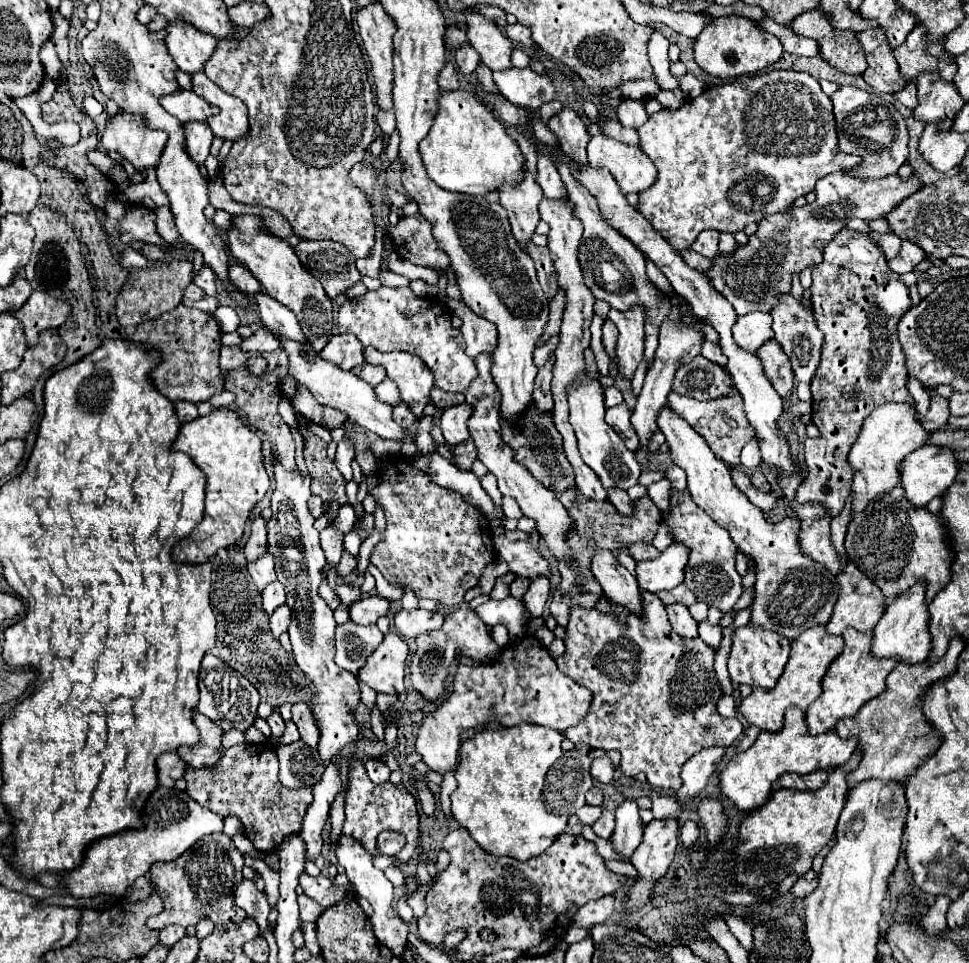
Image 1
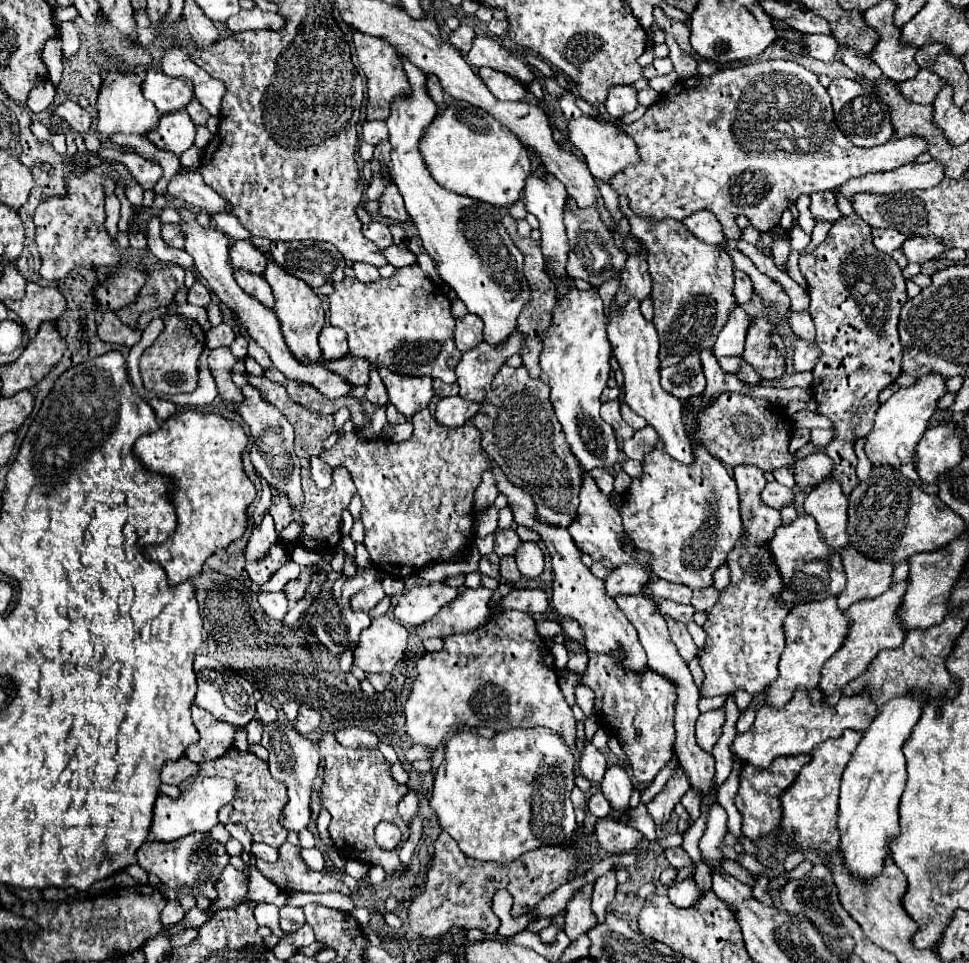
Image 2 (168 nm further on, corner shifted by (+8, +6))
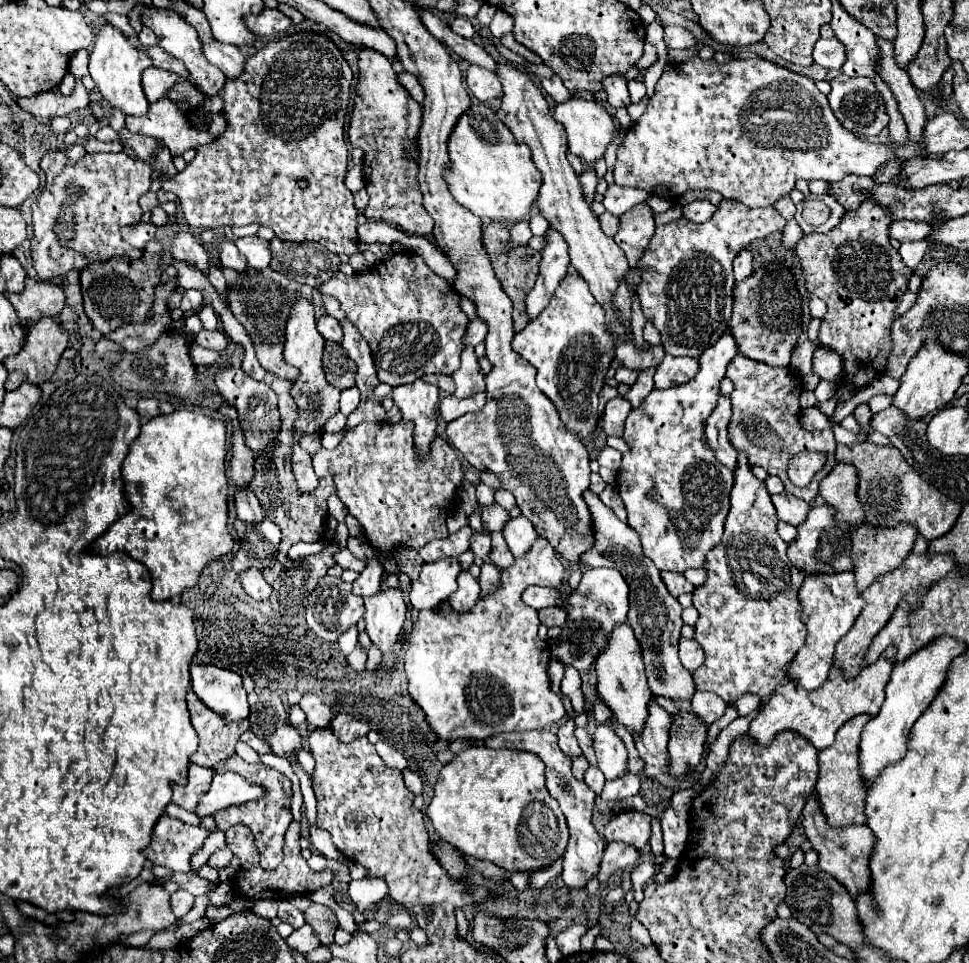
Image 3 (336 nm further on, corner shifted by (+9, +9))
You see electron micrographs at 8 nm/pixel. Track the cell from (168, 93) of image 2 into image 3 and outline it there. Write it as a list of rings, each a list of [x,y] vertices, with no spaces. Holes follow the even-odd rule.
[[[151,66],[143,72],[143,78],[141,78],[141,84],[143,84],[143,90],[145,90],[145,96],[147,100],[153,104],[157,102],[159,98],[163,98],[167,94],[167,90],[179,80],[179,76],[175,72],[167,72],[163,68],[157,68],[157,66]]]

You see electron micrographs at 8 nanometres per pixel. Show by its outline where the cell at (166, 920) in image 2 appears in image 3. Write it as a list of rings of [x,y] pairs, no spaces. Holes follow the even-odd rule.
[[[177,890],[171,894],[171,908],[173,908],[173,914],[177,918],[183,918],[191,908],[193,908],[193,896],[187,892],[187,890]]]

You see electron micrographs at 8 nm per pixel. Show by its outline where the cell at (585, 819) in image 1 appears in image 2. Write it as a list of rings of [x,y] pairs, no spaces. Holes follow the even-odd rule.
[[[594,793],[588,801],[588,811],[594,815],[594,817],[606,817],[610,813],[610,803],[604,799],[602,793]]]

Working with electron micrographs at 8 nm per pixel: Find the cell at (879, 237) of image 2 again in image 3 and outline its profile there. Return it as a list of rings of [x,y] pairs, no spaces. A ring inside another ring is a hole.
[[[897,220],[889,226],[889,236],[897,238],[899,242],[921,240],[931,234],[931,226],[927,222],[913,222],[913,220]]]

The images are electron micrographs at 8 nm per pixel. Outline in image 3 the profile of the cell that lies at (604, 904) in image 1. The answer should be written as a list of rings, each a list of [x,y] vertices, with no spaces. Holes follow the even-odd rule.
[[[609,842],[605,846],[605,856],[601,860],[601,870],[599,870],[599,880],[607,882],[611,874],[633,868],[639,862],[639,850],[633,846],[625,846],[623,842]]]

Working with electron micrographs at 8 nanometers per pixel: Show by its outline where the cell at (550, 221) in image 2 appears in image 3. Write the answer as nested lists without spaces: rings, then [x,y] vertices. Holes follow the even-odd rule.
[[[549,228],[545,236],[547,236],[547,246],[541,258],[541,272],[537,276],[533,290],[525,298],[525,312],[527,312],[529,322],[533,322],[545,310],[545,306],[549,304],[549,298],[553,296],[559,282],[565,278],[567,266],[569,266],[567,246],[561,234]]]

